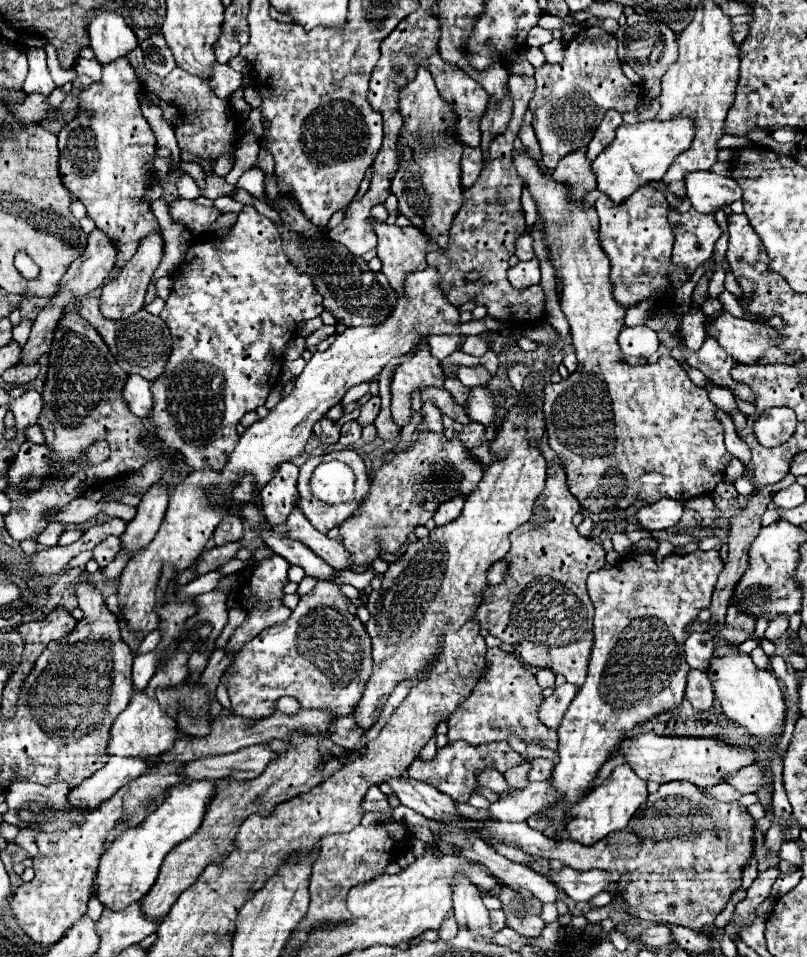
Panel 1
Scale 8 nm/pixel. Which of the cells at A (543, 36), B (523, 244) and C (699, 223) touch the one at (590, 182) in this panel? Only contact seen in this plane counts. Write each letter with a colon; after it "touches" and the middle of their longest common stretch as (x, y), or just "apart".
A: apart
B: apart
C: apart

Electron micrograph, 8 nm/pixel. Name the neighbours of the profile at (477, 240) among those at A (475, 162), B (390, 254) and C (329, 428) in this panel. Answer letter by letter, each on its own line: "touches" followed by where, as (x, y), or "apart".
A: touches (478, 175)
B: touches (425, 256)
C: apart

